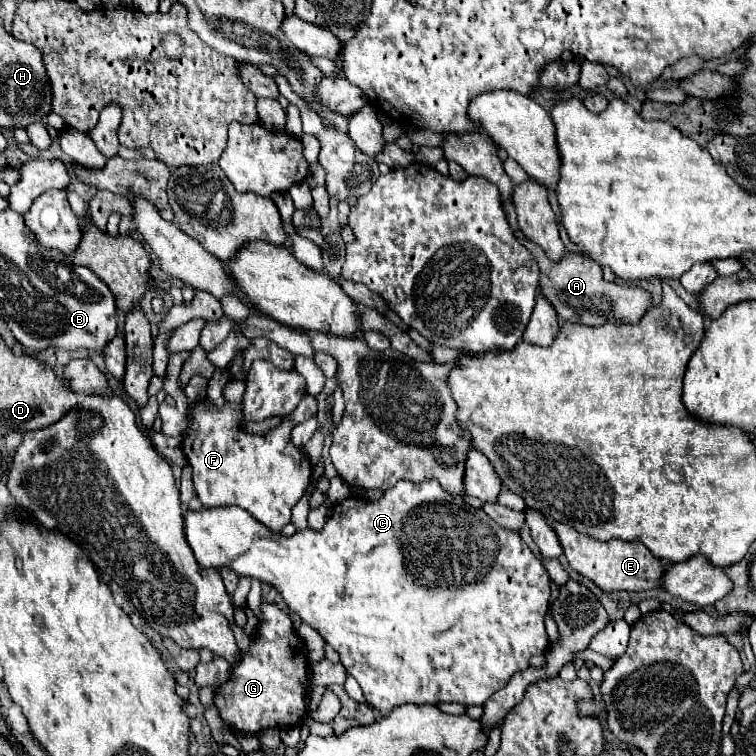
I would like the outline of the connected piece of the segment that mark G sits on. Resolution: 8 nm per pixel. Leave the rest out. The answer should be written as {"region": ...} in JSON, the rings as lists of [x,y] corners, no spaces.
{"region":[[[261,603],[261,613],[265,623],[259,625],[249,651],[233,667],[231,679],[215,691],[215,705],[221,719],[233,729],[253,735],[269,727],[299,725],[305,715],[305,691],[309,685],[305,649],[293,631],[291,617],[269,603]]]}

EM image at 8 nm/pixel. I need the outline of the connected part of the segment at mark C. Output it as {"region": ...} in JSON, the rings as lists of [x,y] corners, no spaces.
{"region":[[[401,481],[393,489],[385,491],[381,499],[375,501],[349,497],[331,507],[331,515],[321,531],[305,529],[305,531],[297,531],[293,537],[283,537],[279,533],[265,529],[241,507],[215,507],[215,509],[185,513],[185,535],[201,567],[215,567],[215,569],[229,567],[241,577],[251,577],[275,587],[281,593],[287,607],[293,613],[297,613],[303,623],[313,627],[325,639],[325,643],[329,643],[339,653],[347,673],[355,677],[357,683],[361,685],[367,705],[377,709],[383,717],[389,715],[389,711],[393,711],[395,707],[405,703],[415,703],[415,705],[461,703],[465,707],[485,705],[485,701],[493,693],[497,693],[501,687],[505,687],[505,683],[509,683],[513,673],[525,671],[525,667],[529,667],[529,659],[533,655],[541,655],[549,647],[549,639],[545,633],[545,613],[549,609],[551,581],[543,563],[521,541],[521,537],[493,523],[493,519],[489,519],[485,511],[467,505],[463,495],[449,495],[447,491],[441,489],[437,481],[425,481],[419,485]]]}

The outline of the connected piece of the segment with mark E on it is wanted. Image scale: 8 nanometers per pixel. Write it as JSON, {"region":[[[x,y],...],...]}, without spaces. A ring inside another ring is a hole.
{"region":[[[553,523],[553,531],[557,531],[557,539],[563,547],[563,553],[567,557],[567,563],[573,571],[577,571],[579,575],[591,579],[597,587],[601,587],[607,593],[615,593],[615,591],[647,591],[647,589],[657,589],[659,581],[661,581],[661,573],[663,573],[663,565],[657,557],[653,557],[641,543],[627,543],[627,541],[597,541],[591,539],[585,533],[575,531],[569,525]]]}

